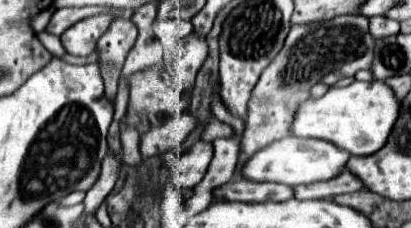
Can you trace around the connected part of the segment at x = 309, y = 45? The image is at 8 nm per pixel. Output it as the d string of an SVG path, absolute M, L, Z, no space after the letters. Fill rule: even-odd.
M339 16L331 22L321 22L313 26L293 26L283 50L275 56L275 60L263 70L257 86L253 88L253 96L249 100L245 132L241 138L241 152L237 160L237 176L247 158L259 152L263 146L269 146L275 140L281 140L291 134L291 124L295 120L295 112L309 98L309 88L321 80L323 74L337 70L341 64L351 62L363 56L367 50L375 46L375 38L369 32L367 16Z

